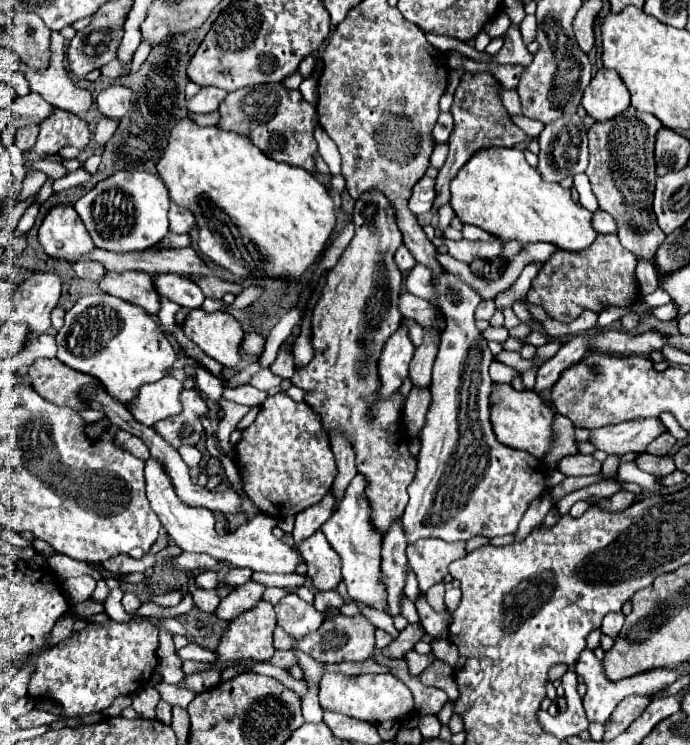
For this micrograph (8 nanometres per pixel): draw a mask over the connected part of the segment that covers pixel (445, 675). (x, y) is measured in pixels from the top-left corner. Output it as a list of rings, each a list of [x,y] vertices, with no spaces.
[[[435,660],[429,668],[423,670],[423,674],[419,676],[421,682],[425,686],[433,686],[433,688],[441,688],[447,692],[449,700],[457,700],[459,698],[459,690],[457,684],[453,682],[453,668],[447,666],[441,660]]]

